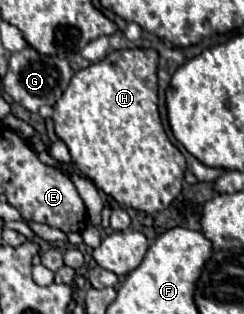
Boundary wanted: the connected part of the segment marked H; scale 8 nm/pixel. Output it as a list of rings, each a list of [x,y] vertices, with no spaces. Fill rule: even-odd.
[[[120,49],[108,53],[102,61],[80,69],[62,99],[54,105],[54,127],[58,137],[68,145],[78,171],[94,181],[98,189],[116,199],[124,207],[144,213],[166,209],[182,191],[186,159],[176,145],[170,143],[158,113],[158,51],[154,49]]]

